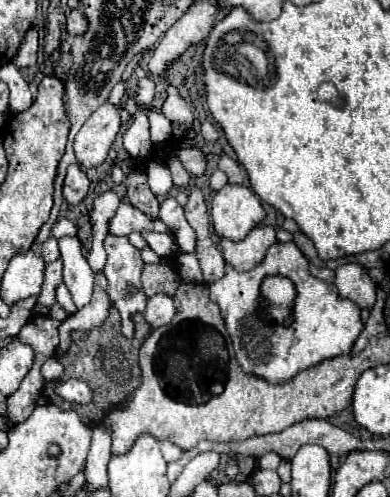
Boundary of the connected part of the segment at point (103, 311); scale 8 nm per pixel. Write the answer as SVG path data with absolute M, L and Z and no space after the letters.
M98 272L94 276L94 296L92 300L80 308L76 314L68 316L62 324L60 324L60 346L58 346L58 354L62 356L68 348L70 348L70 334L74 330L92 330L96 326L102 326L108 318L110 312L110 298L106 294L106 276L102 272Z

